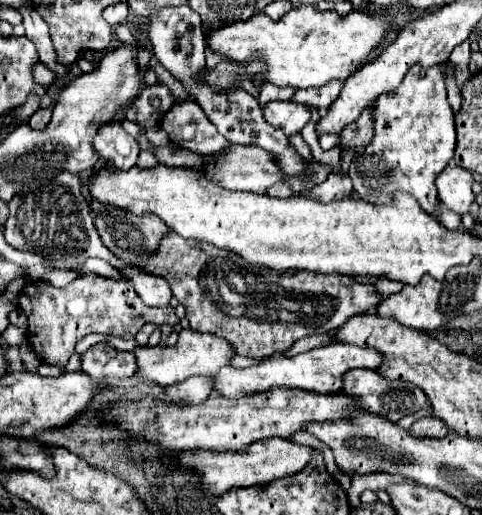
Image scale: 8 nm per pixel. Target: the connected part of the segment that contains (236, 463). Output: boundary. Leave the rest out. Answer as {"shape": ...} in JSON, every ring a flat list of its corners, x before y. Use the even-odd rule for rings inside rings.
{"shape":[[271,437,271,439,255,441,255,443,251,443,251,447,243,449,243,451,225,451,225,453,187,451,177,461,177,465,187,467,187,469,197,469,199,473,203,473,205,487,213,495,223,495,223,493,227,493,231,489,253,487,253,485,259,485,259,483,269,483,273,479,295,475,303,467,307,467,307,463,311,461,311,455,313,455,313,447,299,445,299,443,291,441,291,439]]}

